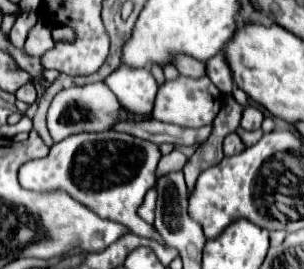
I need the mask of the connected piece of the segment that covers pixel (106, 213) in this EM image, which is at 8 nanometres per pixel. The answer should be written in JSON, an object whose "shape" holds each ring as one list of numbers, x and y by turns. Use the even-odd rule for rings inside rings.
{"shape":[[115,130,83,132,83,134,69,136,59,144,53,144,49,156,45,156,41,160,25,162,19,168,19,184,33,192,47,192,47,190,61,188,61,190,69,192,75,200,79,200,81,204,85,204,87,208,97,212,101,218,111,218,115,222,121,222,121,224,129,226,129,230,135,232,137,236,145,236,145,238,151,238,151,240,167,246,167,242,163,242,163,238,159,238,159,232,155,230,155,226,147,224,145,220,141,220,137,216,137,208,141,206,143,196,147,194,147,190,151,190,155,186,155,168,157,168,159,158,161,158,161,152,155,144,135,138,131,134,123,134,123,132,115,132]]}

